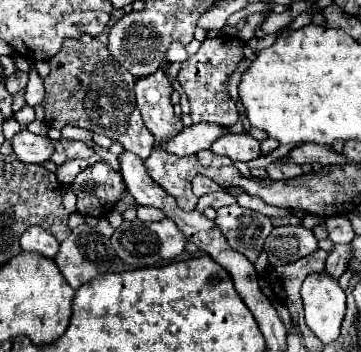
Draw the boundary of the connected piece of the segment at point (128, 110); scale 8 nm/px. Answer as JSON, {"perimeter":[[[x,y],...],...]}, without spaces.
{"perimeter":[[[97,37],[83,45],[79,39],[69,39],[69,49],[61,49],[59,55],[49,59],[51,73],[45,79],[45,123],[55,129],[75,125],[87,131],[117,139],[123,147],[143,161],[153,151],[153,137],[143,125],[141,113],[135,103],[135,79],[131,73],[111,57],[107,45]]]}

